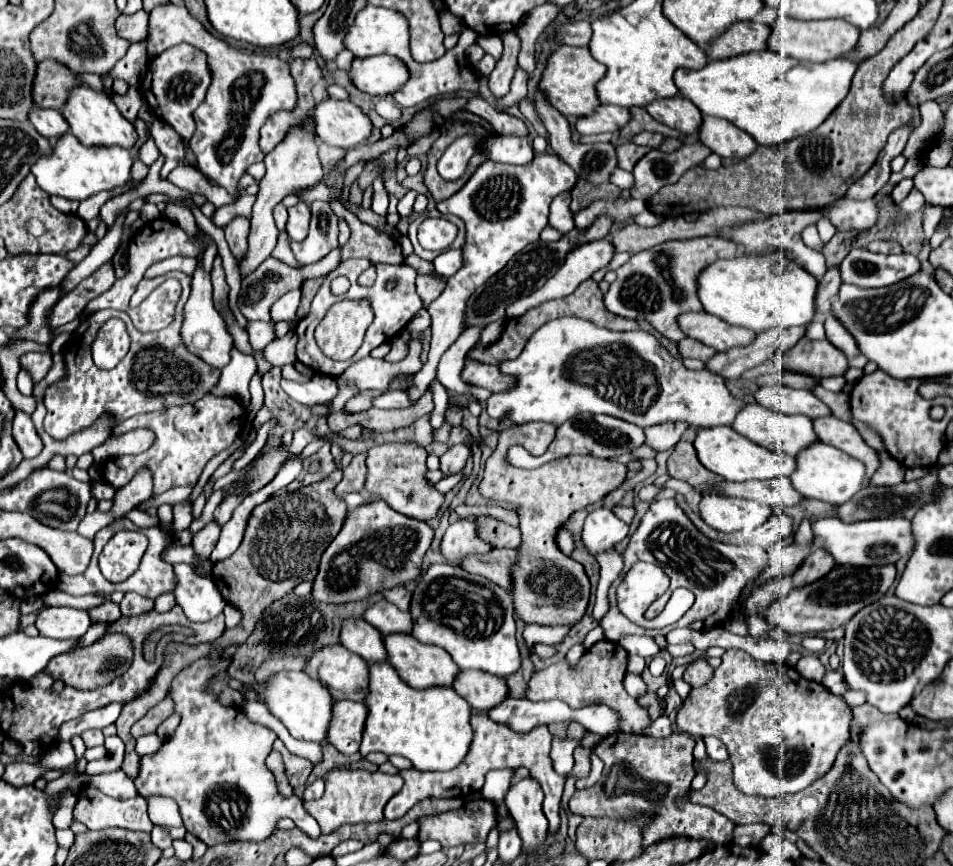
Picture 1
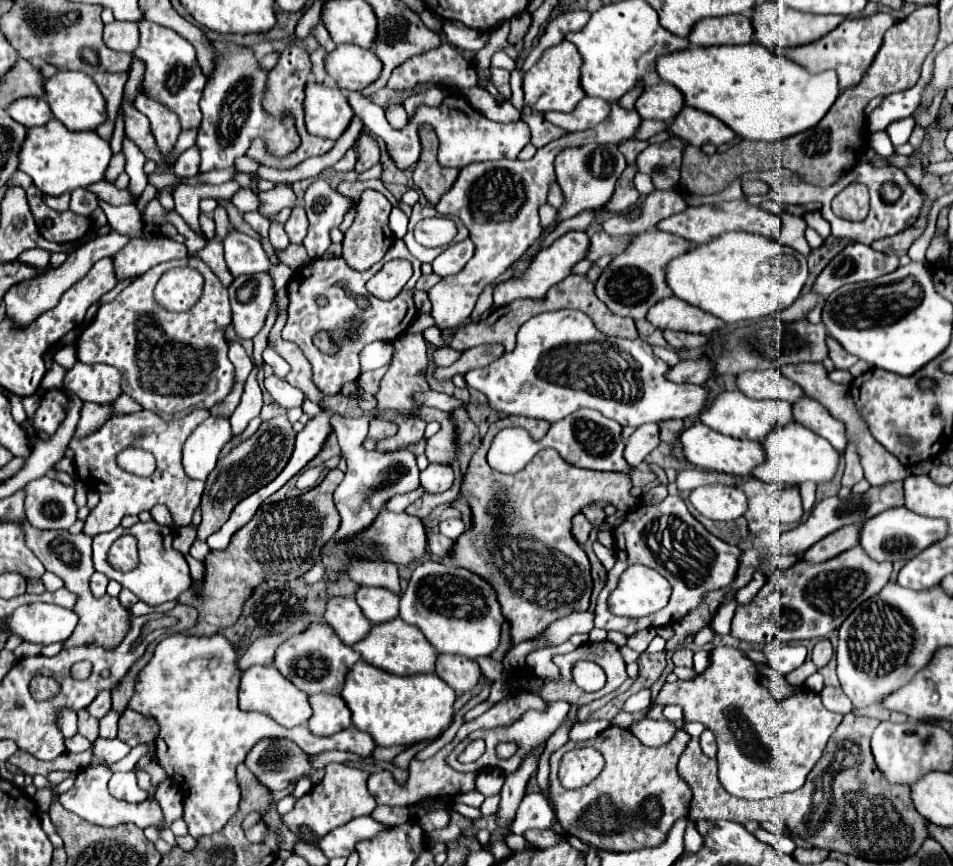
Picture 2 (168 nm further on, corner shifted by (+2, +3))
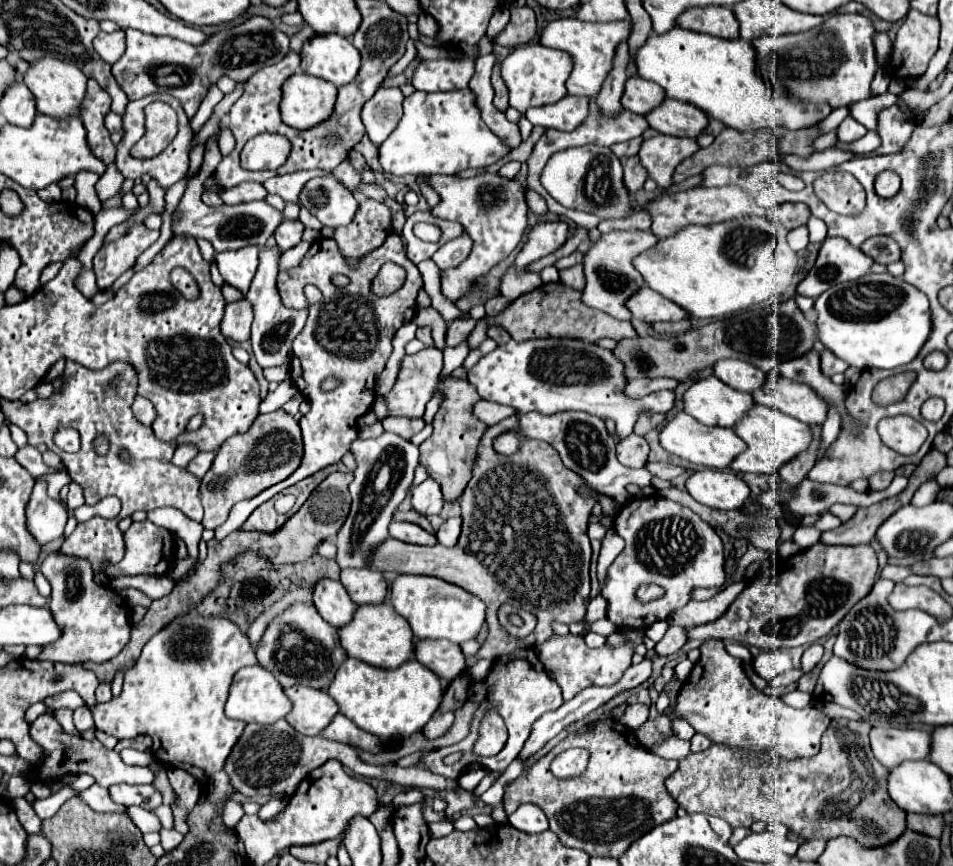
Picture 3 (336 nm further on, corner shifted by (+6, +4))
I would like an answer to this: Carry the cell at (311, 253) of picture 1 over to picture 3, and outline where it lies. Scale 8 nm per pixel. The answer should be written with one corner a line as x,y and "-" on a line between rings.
336,177
310,179
300,193
300,205
304,205
322,225
328,227
348,225
358,209
358,201
352,191

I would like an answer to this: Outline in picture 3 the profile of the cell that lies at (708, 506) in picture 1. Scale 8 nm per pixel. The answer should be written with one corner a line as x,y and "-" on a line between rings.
702,469
686,479
686,491
702,505
714,509
742,509
750,497
748,485
730,471

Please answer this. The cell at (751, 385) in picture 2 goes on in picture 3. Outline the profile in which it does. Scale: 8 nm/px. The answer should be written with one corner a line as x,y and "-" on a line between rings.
722,359
722,361
716,361
712,369
720,381
724,381
732,389
738,389
744,393
752,393
754,389
758,389
766,383
766,373
746,361

